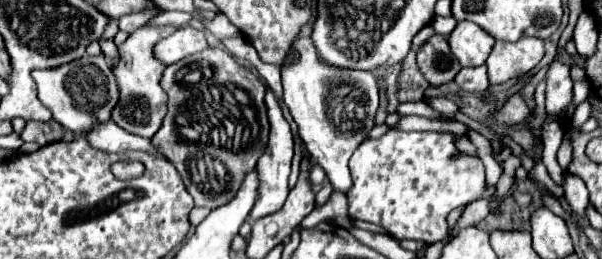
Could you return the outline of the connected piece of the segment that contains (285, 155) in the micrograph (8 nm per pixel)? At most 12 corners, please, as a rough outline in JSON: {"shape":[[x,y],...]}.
{"shape":[[265,92],[269,142],[257,162],[255,222],[287,196],[293,134],[279,98]]}

